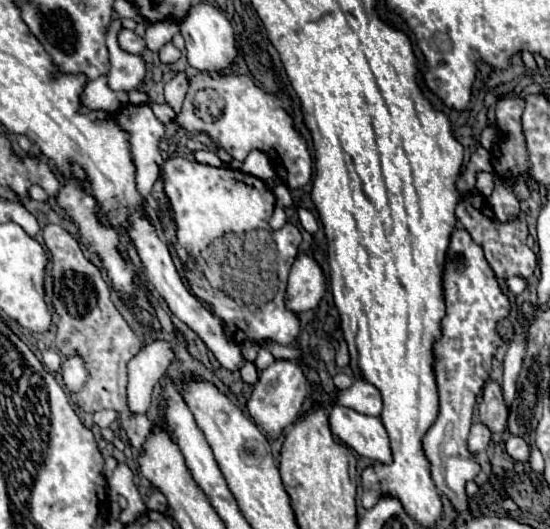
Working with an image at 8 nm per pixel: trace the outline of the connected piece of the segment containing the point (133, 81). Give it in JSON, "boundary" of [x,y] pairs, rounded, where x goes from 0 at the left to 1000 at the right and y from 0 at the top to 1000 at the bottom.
{"boundary":[[[220,36],[204,38],[196,64],[193,64],[193,87],[200,95],[200,132],[193,144],[196,144],[200,170],[236,174],[236,170],[251,166],[251,159],[262,151],[265,121],[255,106],[218,95],[211,70],[220,53]]]}

